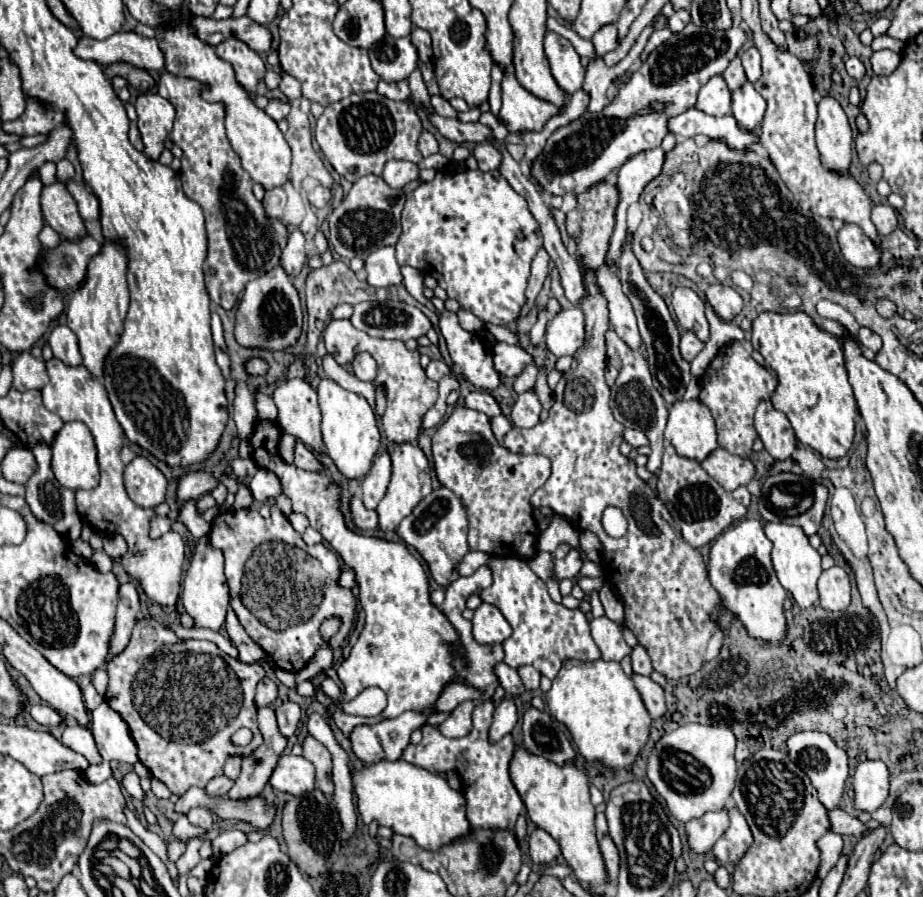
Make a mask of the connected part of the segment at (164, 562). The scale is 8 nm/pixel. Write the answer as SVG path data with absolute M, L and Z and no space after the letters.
M52 359L46 361L46 367L48 367L50 383L42 389L44 407L56 413L62 421L86 423L94 435L98 449L100 485L90 491L84 489L76 491L76 505L80 517L87 520L84 523L94 526L96 533L122 535L128 545L128 551L122 555L122 567L126 569L126 573L140 583L148 599L152 599L154 603L162 607L176 605L180 595L180 577L182 577L180 573L185 560L185 543L176 531L168 531L166 535L152 539L148 531L150 531L150 521L156 517L156 511L136 507L134 501L128 497L122 479L124 463L120 459L124 431L116 421L116 415L108 401L108 393L104 393L104 385L84 365L70 367L58 359Z

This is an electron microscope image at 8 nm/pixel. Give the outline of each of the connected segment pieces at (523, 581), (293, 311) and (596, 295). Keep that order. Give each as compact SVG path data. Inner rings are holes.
M492 557L488 567L494 573L494 583L480 593L486 603L496 605L506 621L512 625L514 633L502 643L504 661L512 669L522 665L536 667L548 679L554 679L566 657L580 661L600 659L600 649L590 637L590 625L582 611L566 609L554 603L548 595L546 585L534 575L524 559L518 557Z
M278 265L246 285L244 297L238 303L236 311L234 337L238 345L248 349L282 351L296 345L298 337L302 335L302 325L304 325L304 313L300 297L292 285L292 279Z
M580 267L582 269L582 283L586 287L586 297L580 303L584 315L586 315L586 343L574 353L572 367L562 375L554 389L554 405L550 407L550 415L546 421L538 423L532 429L520 429L512 427L502 445L512 451L512 453L522 453L522 455L544 455L552 463L552 475L548 481L532 495L532 505L534 507L550 507L554 513L568 517L580 531L592 531L600 537L604 545L604 557L602 557L602 573L604 579L616 589L616 593L624 601L624 619L628 621L630 631L636 635L638 643L646 647L652 665L658 673L666 675L668 679L680 679L686 675L696 673L702 663L714 659L720 653L722 647L722 629L710 621L710 613L714 609L722 609L720 605L720 595L716 589L712 589L712 583L708 581L708 571L702 561L702 555L698 549L692 549L664 503L656 497L656 493L636 475L636 465L634 461L626 459L618 447L622 443L622 433L624 427L614 419L610 411L610 387L604 381L606 373L606 341L604 335L610 329L610 319L608 319L608 303L604 301L604 295L596 283L596 269L590 267ZM608 507L620 507L630 523L628 533L620 539L614 539L606 535L600 519L602 511Z

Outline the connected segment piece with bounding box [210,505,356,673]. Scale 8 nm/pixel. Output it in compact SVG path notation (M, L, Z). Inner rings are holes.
M276 505L272 507L270 521L266 521L254 509L220 513L212 523L210 541L212 545L216 545L216 549L224 549L226 579L230 585L230 605L236 611L240 625L246 629L252 641L270 655L276 667L290 673L300 671L302 667L306 667L306 663L314 657L318 649L338 649L344 643L352 629L356 597L350 589L338 585L340 561L322 543L318 543L316 547L308 547L302 541L302 535L294 531L290 521ZM268 541L272 541L272 545L262 545ZM280 541L286 545L280 545ZM258 545L260 549L256 549ZM332 615L342 617L342 627L326 643L320 637L318 627L326 617Z

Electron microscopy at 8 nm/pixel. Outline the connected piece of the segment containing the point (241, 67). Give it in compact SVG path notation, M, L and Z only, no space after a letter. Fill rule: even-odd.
M230 37L218 45L218 57L226 59L234 67L236 81L254 97L256 85L266 73L262 57L236 37Z

